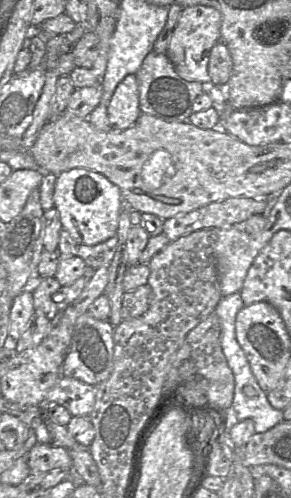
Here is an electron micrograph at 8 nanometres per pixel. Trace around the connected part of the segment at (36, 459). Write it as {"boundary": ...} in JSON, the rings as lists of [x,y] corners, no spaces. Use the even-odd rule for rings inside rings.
{"boundary":[[[36,443],[28,452],[30,474],[42,474],[54,469],[72,470],[69,451],[63,447]]]}

